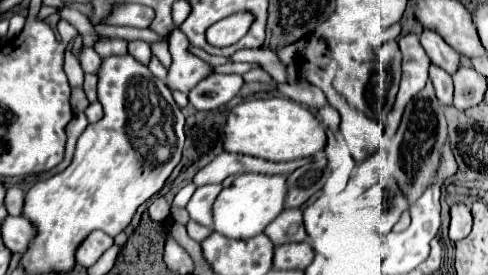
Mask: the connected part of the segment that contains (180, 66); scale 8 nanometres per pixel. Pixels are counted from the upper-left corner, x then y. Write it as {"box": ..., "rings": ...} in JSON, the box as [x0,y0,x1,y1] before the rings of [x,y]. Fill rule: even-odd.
{"box":[166,32,212,94],"rings":[[[172,32],[170,54],[172,54],[172,66],[166,78],[166,86],[170,90],[180,90],[188,94],[202,80],[202,76],[208,76],[212,72],[212,68],[206,62],[188,52],[186,36],[182,32]]]}

